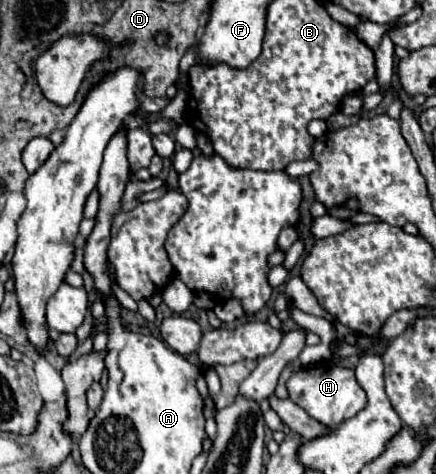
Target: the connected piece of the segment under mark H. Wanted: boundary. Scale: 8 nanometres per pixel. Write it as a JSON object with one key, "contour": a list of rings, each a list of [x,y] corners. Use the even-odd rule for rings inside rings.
{"contour":[[[337,364],[301,368],[287,380],[285,388],[289,392],[289,398],[297,406],[301,406],[313,420],[321,422],[325,428],[339,426],[341,422],[353,418],[357,412],[361,412],[367,406],[367,394],[357,384],[355,372],[351,368],[343,368]]]}

